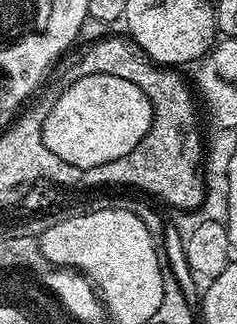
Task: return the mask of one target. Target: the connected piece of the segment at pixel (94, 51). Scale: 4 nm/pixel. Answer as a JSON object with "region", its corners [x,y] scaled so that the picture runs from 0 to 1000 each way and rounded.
{"region":[[[468,111],[376,139],[342,179],[253,176],[224,210],[228,247],[203,244],[122,306],[84,343],[101,358],[165,358],[165,389],[181,398],[236,309],[308,253],[388,228],[464,228],[561,256],[633,309],[654,358],[688,358],[688,543],[637,543],[637,580],[608,602],[679,611],[696,627],[755,645],[806,648],[840,639],[865,611],[865,568],[848,537],[857,494],[857,426],[840,401],[840,364],[823,340],[831,309],[810,269],[726,207],[658,198],[637,173],[595,154],[582,133],[544,111]]]}

